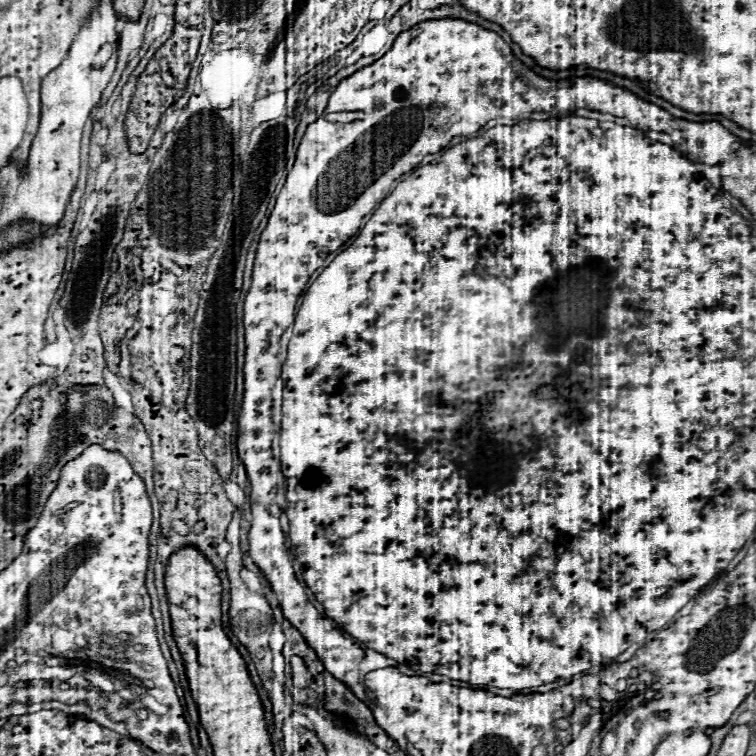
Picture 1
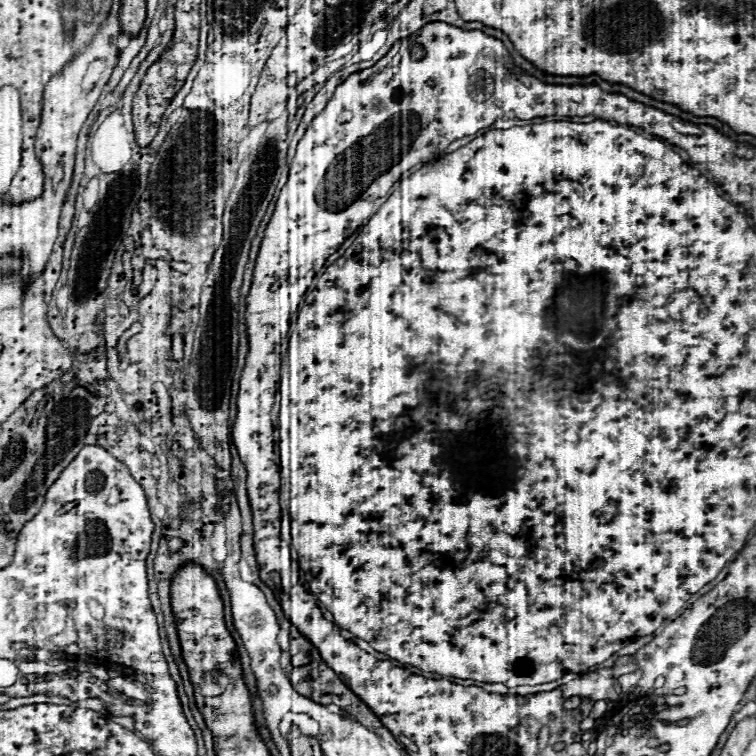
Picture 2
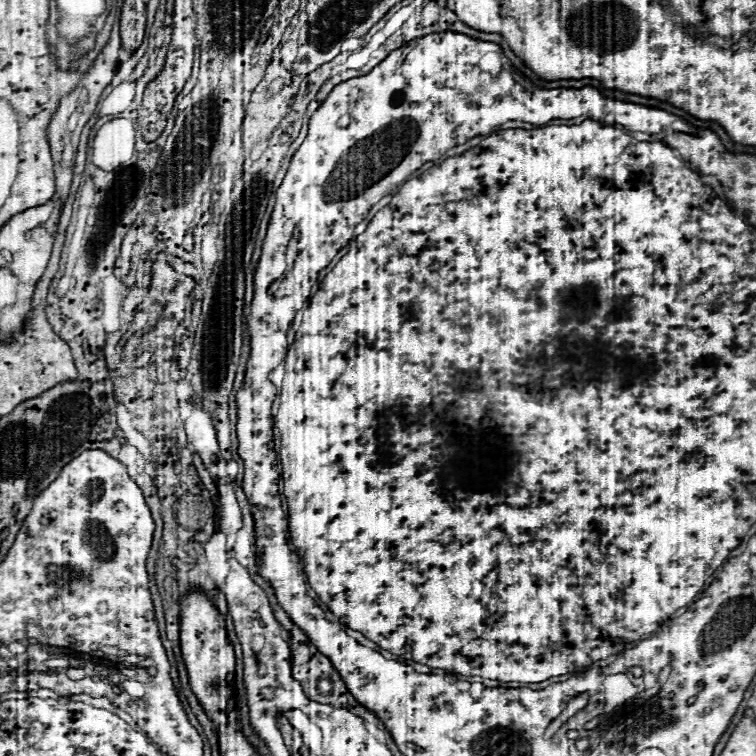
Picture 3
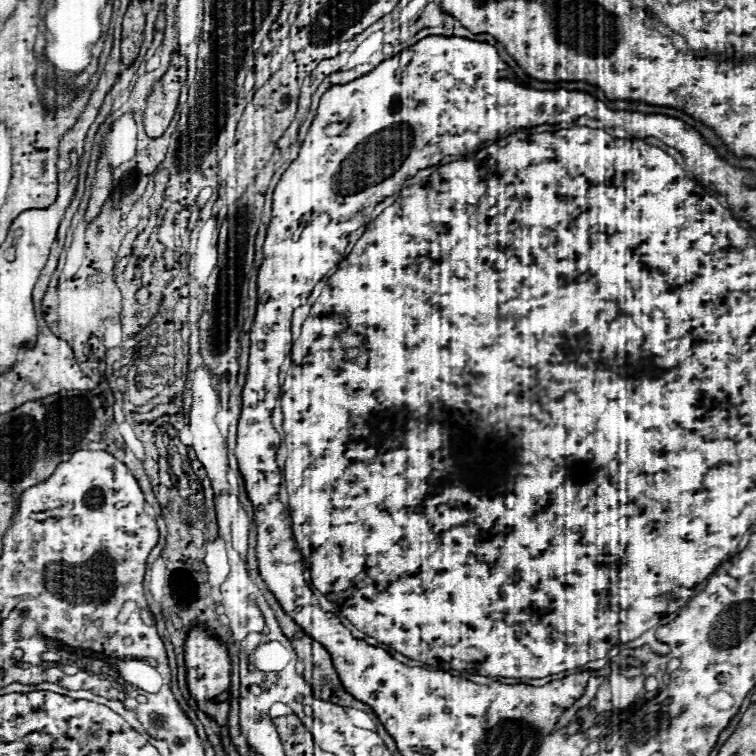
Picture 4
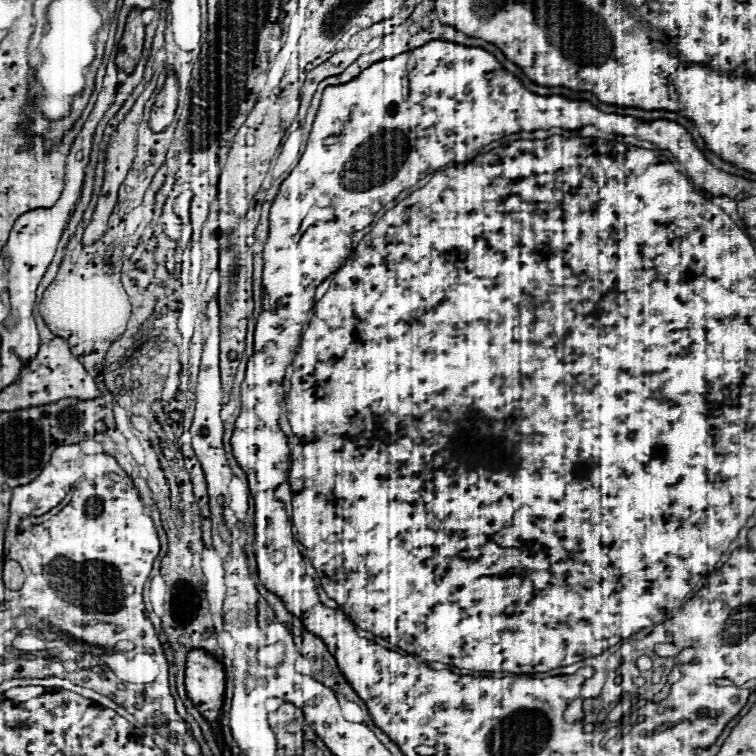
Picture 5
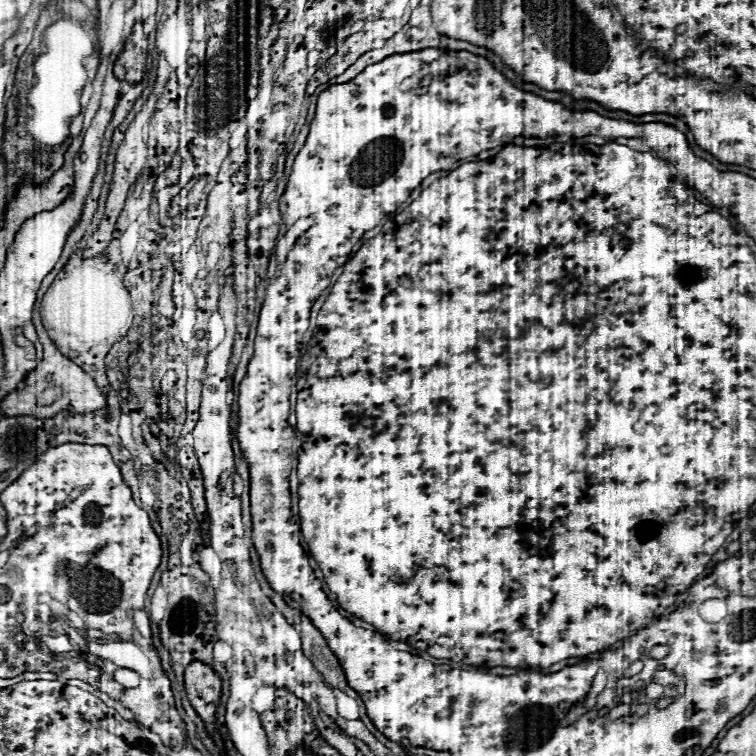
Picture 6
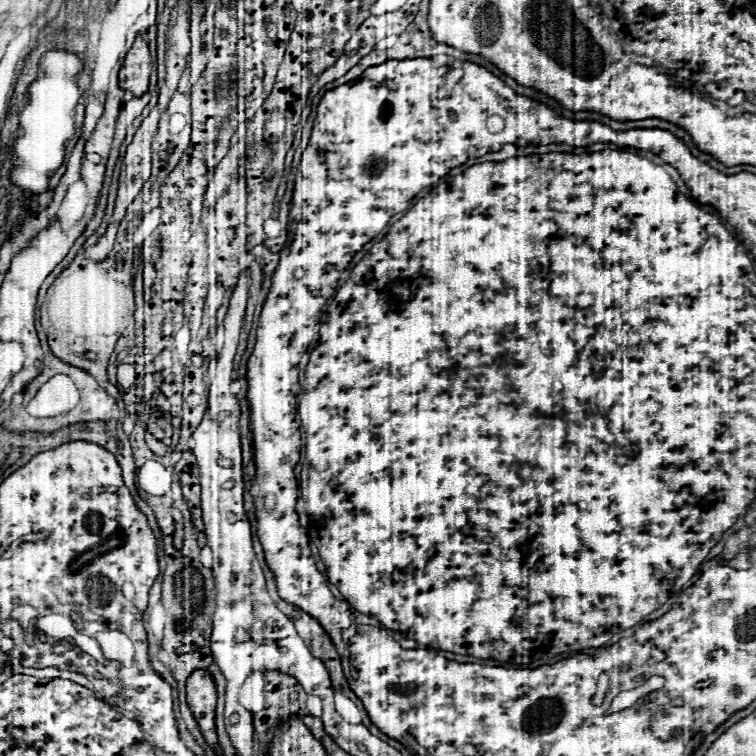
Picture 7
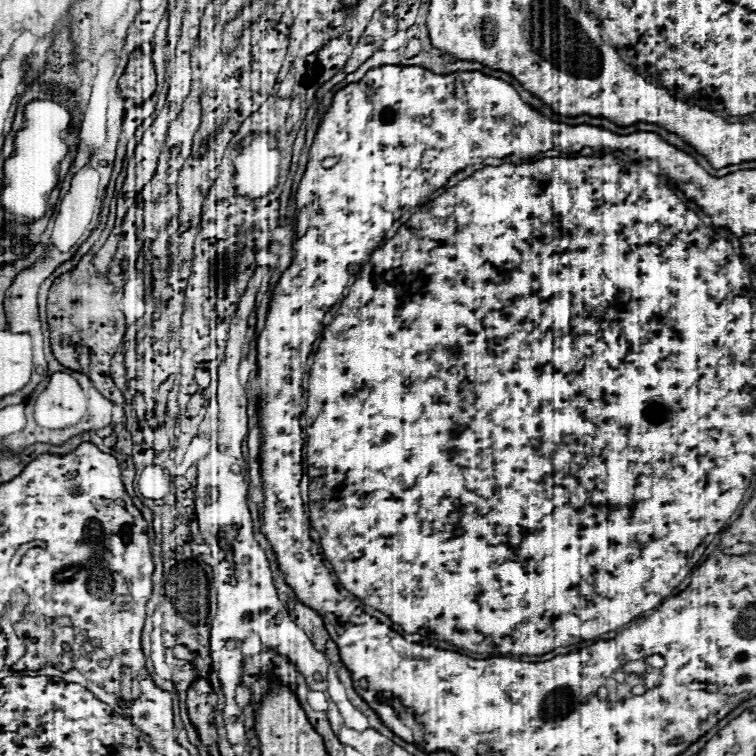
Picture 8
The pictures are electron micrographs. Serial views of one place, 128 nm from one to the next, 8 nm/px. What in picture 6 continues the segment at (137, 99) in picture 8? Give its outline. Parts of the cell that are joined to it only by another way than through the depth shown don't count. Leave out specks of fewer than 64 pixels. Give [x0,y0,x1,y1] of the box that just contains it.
[114,22,148,84]

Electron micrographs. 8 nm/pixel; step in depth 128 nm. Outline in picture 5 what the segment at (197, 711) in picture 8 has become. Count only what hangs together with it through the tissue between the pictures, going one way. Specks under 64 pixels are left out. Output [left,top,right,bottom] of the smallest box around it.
[186,650,226,720]

